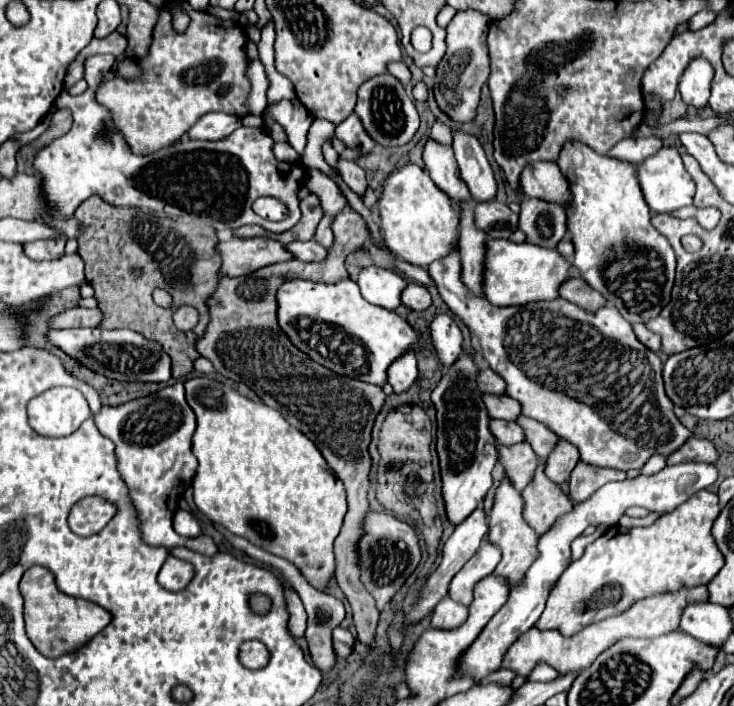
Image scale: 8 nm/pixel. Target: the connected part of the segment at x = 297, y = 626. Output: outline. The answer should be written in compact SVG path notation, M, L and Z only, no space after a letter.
M284 585L284 599L286 599L286 611L290 615L290 635L296 639L304 637L304 623L306 623L306 611L302 607L302 601L298 593Z

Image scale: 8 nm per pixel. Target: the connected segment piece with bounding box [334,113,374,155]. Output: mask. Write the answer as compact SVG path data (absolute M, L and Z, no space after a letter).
M350 113L334 131L334 135L344 141L348 147L362 147L362 155L370 153L374 147L374 139L370 139L370 135L366 135L366 129L362 127L362 121L358 119L358 115Z

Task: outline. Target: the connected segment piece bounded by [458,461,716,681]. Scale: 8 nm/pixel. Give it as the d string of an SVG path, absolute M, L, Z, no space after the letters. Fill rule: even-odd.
M686 461L678 465L666 465L662 471L654 475L638 475L634 479L624 479L616 483L606 483L600 487L590 499L578 503L568 515L560 517L554 527L544 533L538 539L538 551L540 557L534 561L530 571L526 573L526 579L510 591L508 601L502 605L502 609L490 619L490 623L480 631L478 639L462 653L462 659L458 659L458 673L462 677L470 677L474 681L480 681L500 669L502 657L506 649L522 635L526 633L542 615L544 603L550 595L550 589L562 575L562 571L570 565L570 543L578 535L584 533L588 525L598 525L600 521L610 521L610 525L616 525L618 519L624 515L628 507L646 507L648 511L656 513L670 513L674 511L680 503L690 499L694 493L708 489L716 481L716 467L708 463L696 463L696 461ZM688 471L690 471L690 485L688 485Z

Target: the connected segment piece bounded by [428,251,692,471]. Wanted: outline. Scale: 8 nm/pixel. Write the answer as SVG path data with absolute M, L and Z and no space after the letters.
M456 251L454 255L434 261L428 267L428 273L446 305L480 339L484 359L506 381L506 395L522 403L522 415L544 423L558 437L576 445L582 461L598 467L616 467L622 471L642 469L642 465L654 453L670 455L692 435L678 421L672 411L672 401L664 393L660 357L636 339L632 325L620 315L616 307L606 305L596 313L588 313L566 299L540 301L520 307L496 307L486 299L474 299L474 295L466 293L466 287L460 279L460 269L460 255Z

